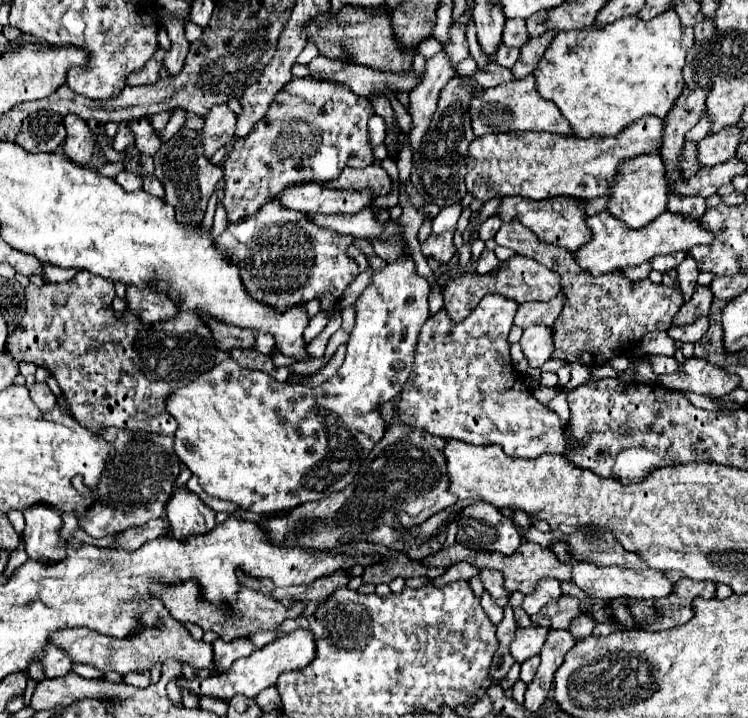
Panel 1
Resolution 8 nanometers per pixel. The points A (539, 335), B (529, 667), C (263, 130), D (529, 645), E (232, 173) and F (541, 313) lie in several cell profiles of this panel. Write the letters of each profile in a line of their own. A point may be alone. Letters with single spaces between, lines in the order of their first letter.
A
B
C E
D
F

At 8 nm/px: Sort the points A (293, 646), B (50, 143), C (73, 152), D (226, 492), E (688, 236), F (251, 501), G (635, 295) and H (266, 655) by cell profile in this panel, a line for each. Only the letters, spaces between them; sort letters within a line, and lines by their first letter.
A H
B
C
D F
E
G

